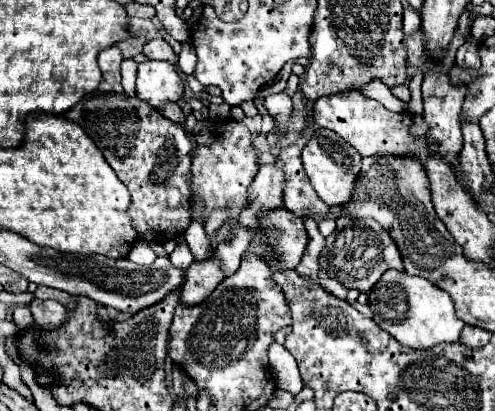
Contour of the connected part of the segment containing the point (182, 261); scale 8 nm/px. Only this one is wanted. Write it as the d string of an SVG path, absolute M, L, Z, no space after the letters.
M183 243L183 245L177 245L175 251L169 255L169 259L171 259L171 263L173 263L177 269L181 269L181 271L187 271L189 265L195 261L193 253L189 251L189 247L187 247L185 243Z

